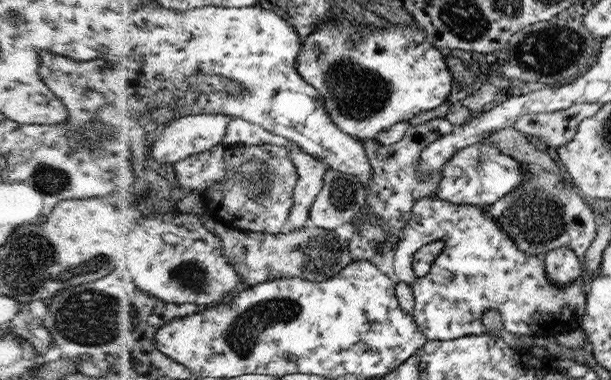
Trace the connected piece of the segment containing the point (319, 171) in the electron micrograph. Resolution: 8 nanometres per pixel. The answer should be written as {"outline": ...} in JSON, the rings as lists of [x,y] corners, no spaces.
{"outline":[[[301,146],[290,149],[294,163],[298,167],[300,181],[295,191],[295,206],[285,232],[295,232],[312,225],[311,211],[318,196],[324,189],[326,174],[332,166],[324,160],[307,153]]]}

